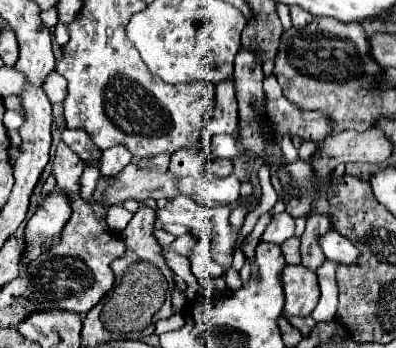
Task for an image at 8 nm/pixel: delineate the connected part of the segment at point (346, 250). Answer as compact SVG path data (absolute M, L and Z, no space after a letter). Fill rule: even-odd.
M334 230L320 238L320 248L324 250L324 256L328 260L334 260L338 264L354 264L360 258L358 248L348 238Z

